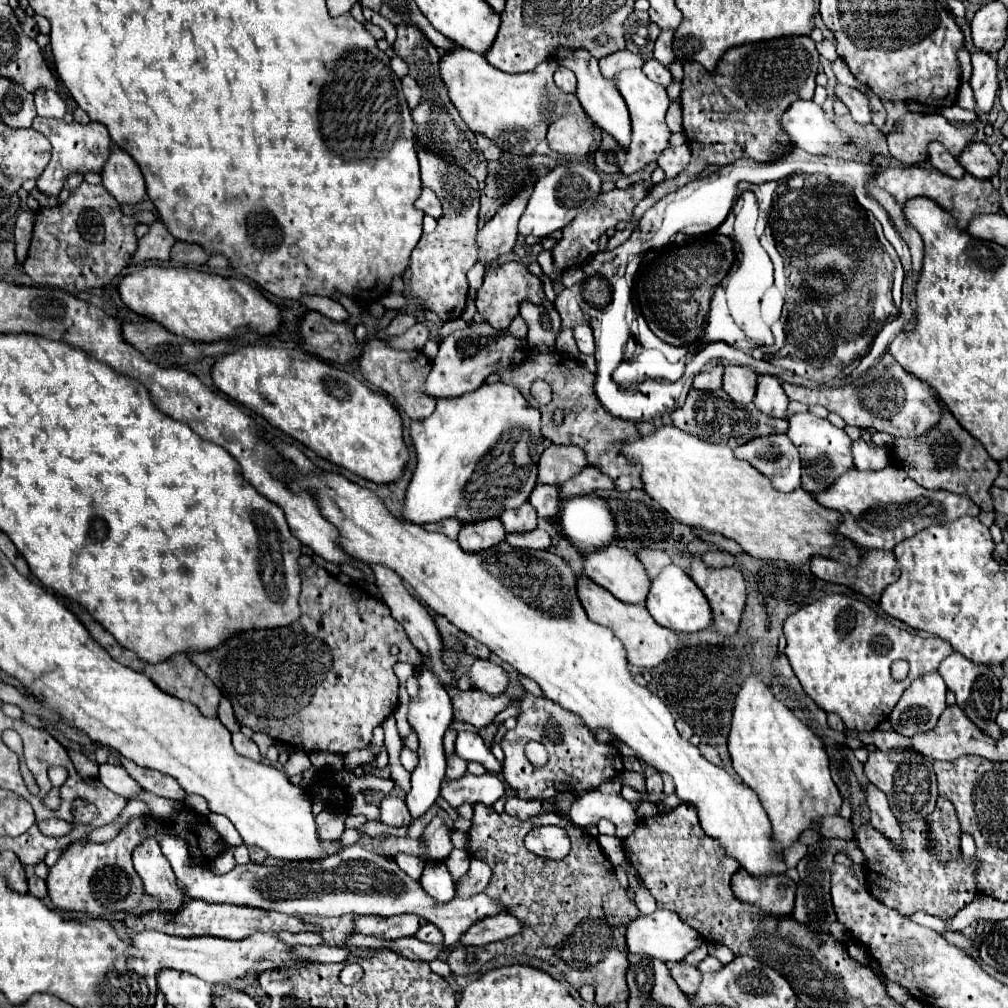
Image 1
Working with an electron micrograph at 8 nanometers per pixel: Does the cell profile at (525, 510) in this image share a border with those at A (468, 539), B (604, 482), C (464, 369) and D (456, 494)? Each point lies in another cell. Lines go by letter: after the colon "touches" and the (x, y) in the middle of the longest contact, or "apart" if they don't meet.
A: touches (503, 526)
B: apart
C: apart
D: touches (513, 508)

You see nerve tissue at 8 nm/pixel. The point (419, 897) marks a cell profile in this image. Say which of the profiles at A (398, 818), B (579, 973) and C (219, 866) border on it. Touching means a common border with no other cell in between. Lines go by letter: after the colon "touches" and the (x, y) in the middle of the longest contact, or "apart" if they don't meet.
A: apart
B: touches (495, 898)
C: touches (223, 873)

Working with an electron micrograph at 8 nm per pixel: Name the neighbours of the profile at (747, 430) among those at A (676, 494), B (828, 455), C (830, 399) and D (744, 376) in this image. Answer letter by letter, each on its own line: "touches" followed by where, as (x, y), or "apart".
A: touches (701, 438)
B: touches (788, 425)
C: apart
D: touches (733, 400)

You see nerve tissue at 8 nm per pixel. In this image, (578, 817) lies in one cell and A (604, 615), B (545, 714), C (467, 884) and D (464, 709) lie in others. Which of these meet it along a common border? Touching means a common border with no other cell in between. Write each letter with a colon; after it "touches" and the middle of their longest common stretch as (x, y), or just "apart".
A: apart
B: touches (586, 791)
C: apart
D: apart

